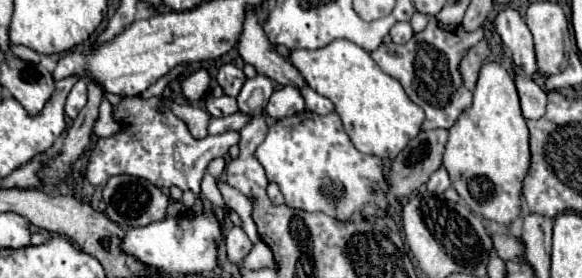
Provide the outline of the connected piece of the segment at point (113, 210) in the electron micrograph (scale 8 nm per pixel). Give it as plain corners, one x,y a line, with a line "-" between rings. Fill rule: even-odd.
113,176
105,188
103,188
103,202
107,204
105,214
117,222
123,230
133,228
133,226
147,226
159,220
167,218
167,206
169,206
169,196
153,186
151,182
145,182
141,178
133,176

